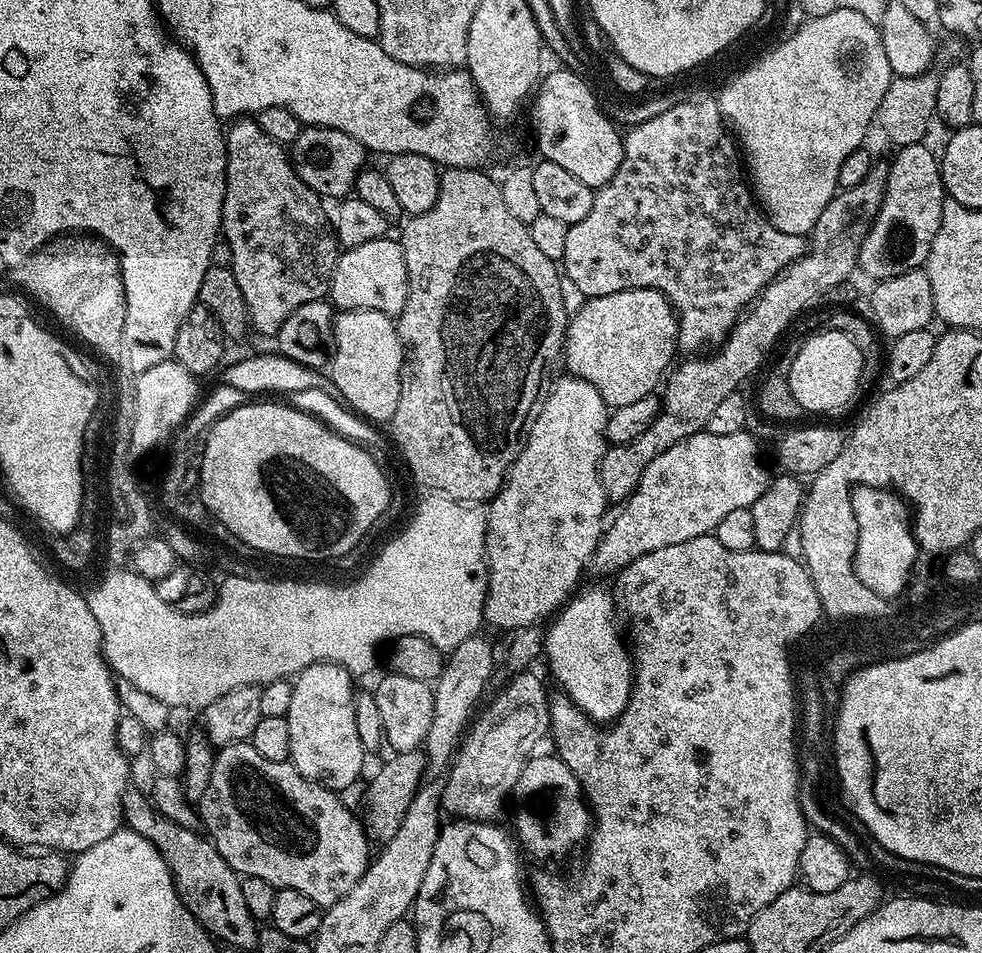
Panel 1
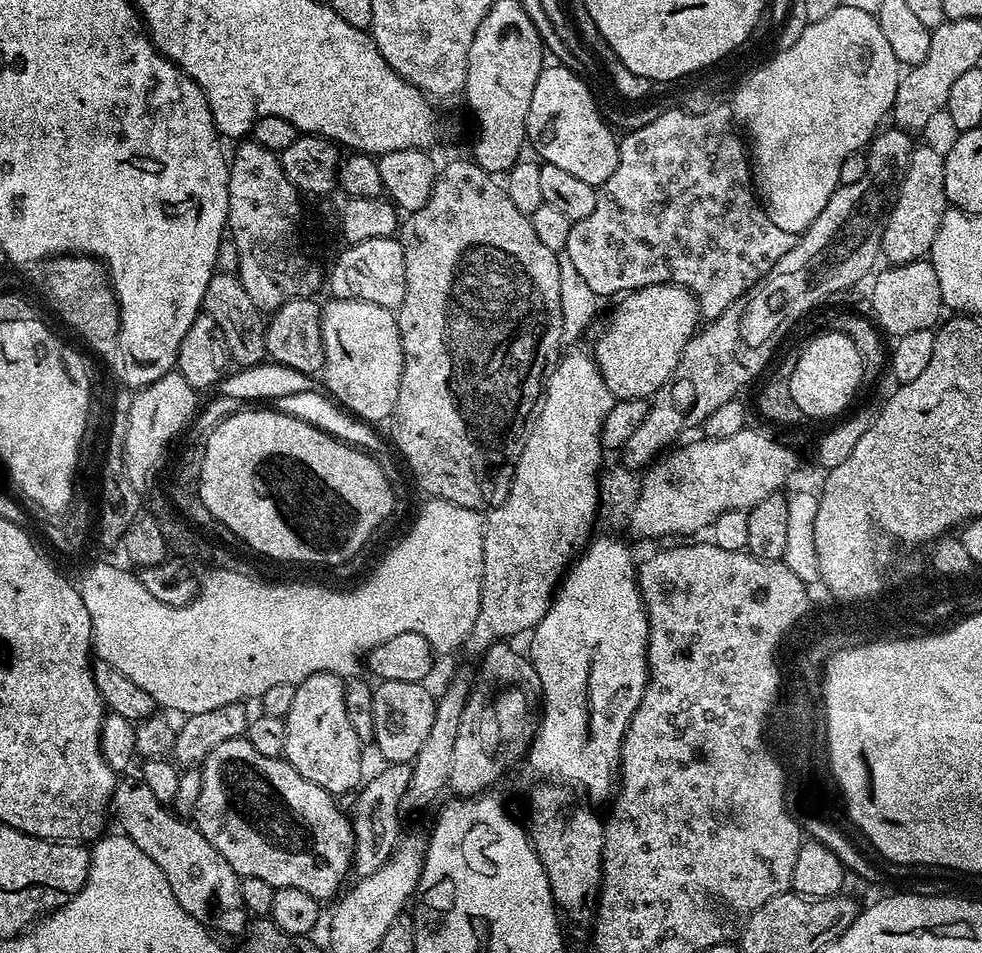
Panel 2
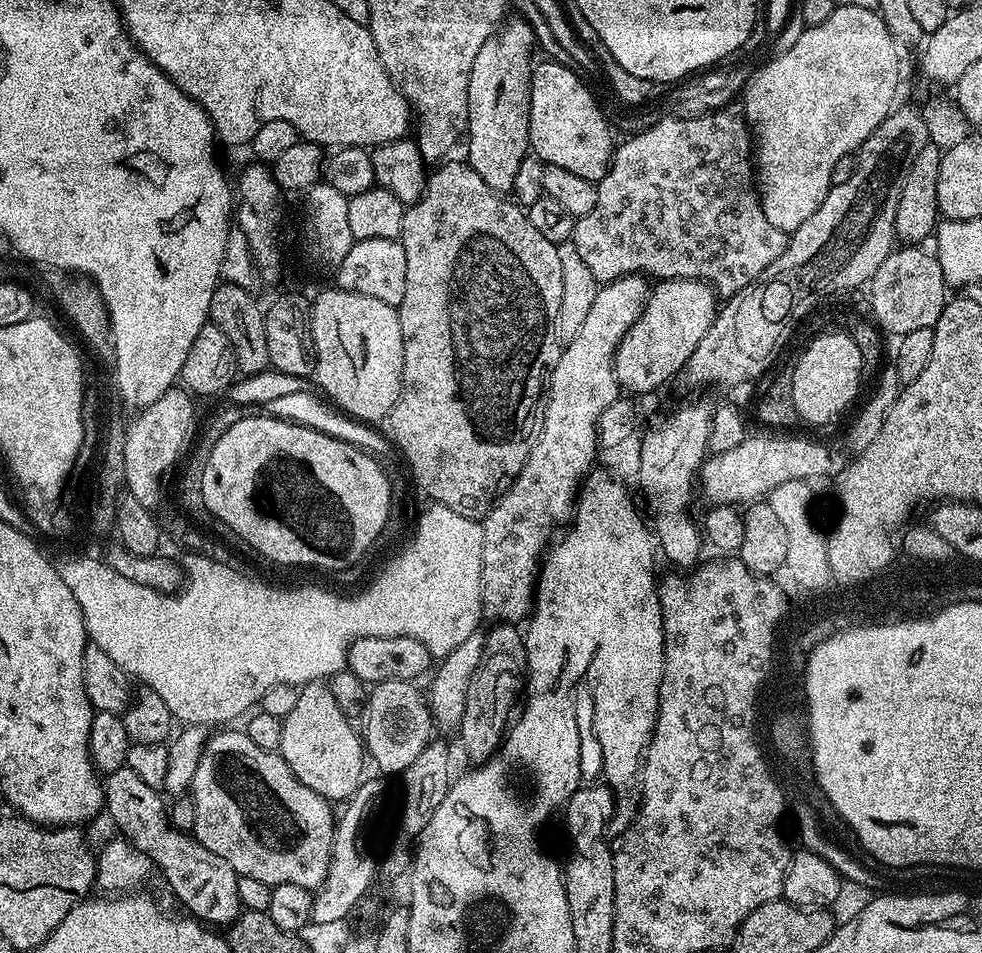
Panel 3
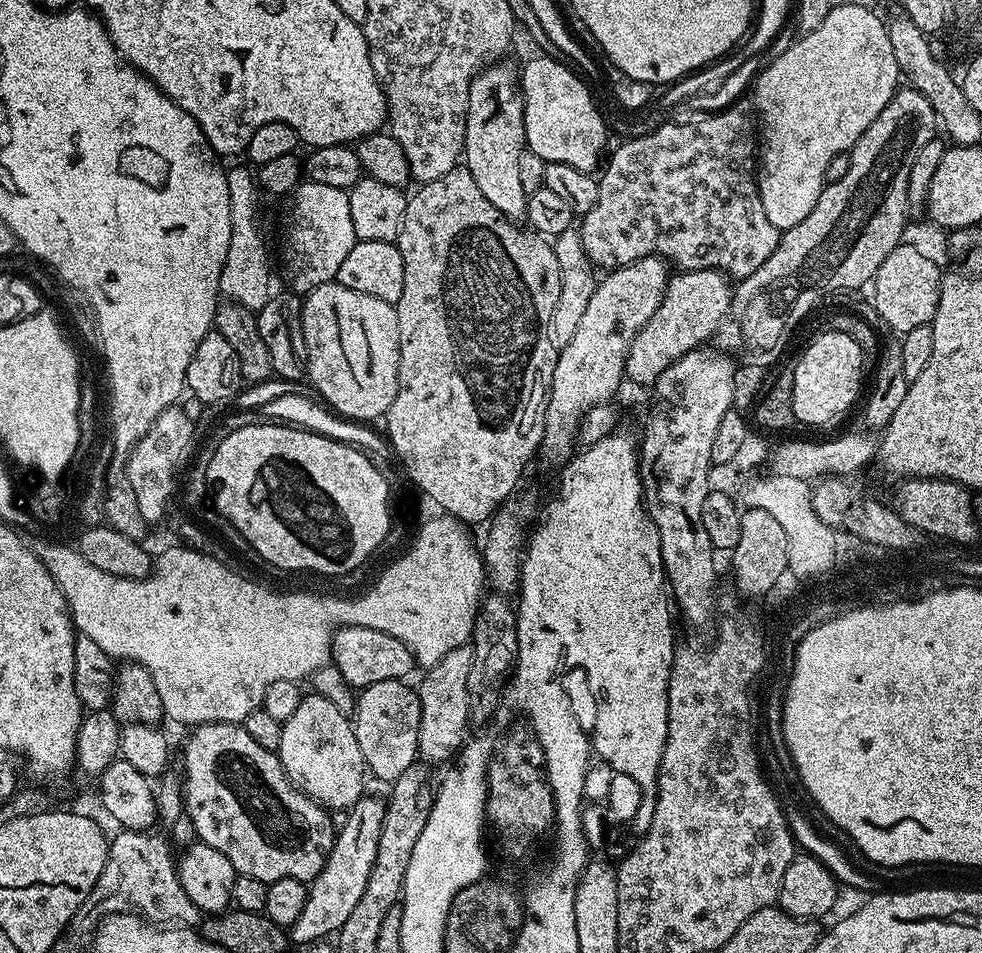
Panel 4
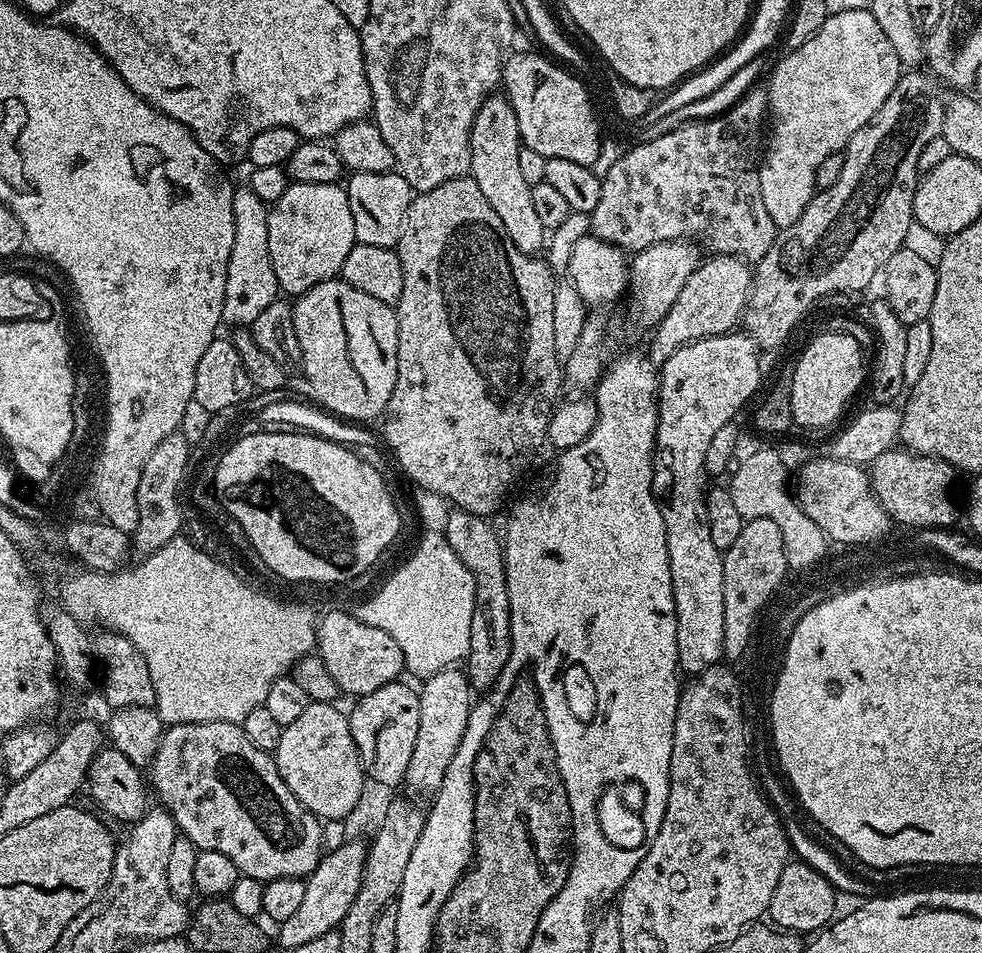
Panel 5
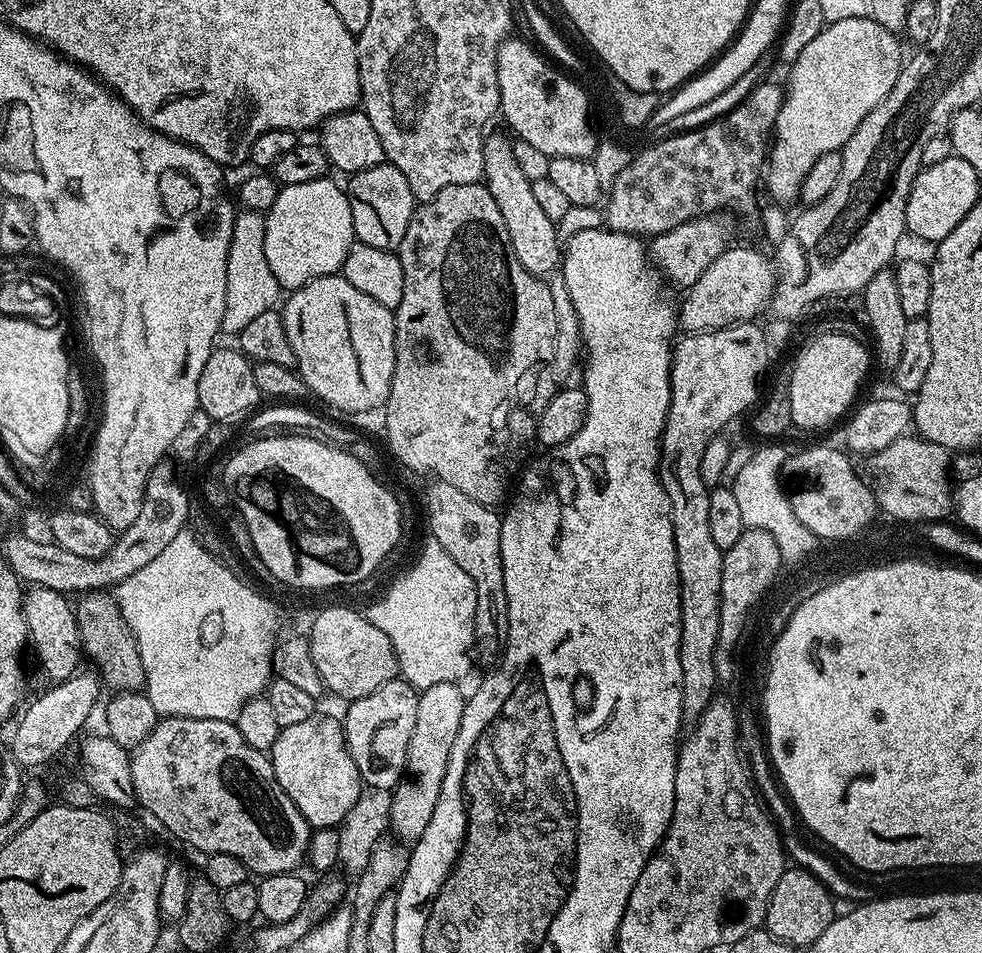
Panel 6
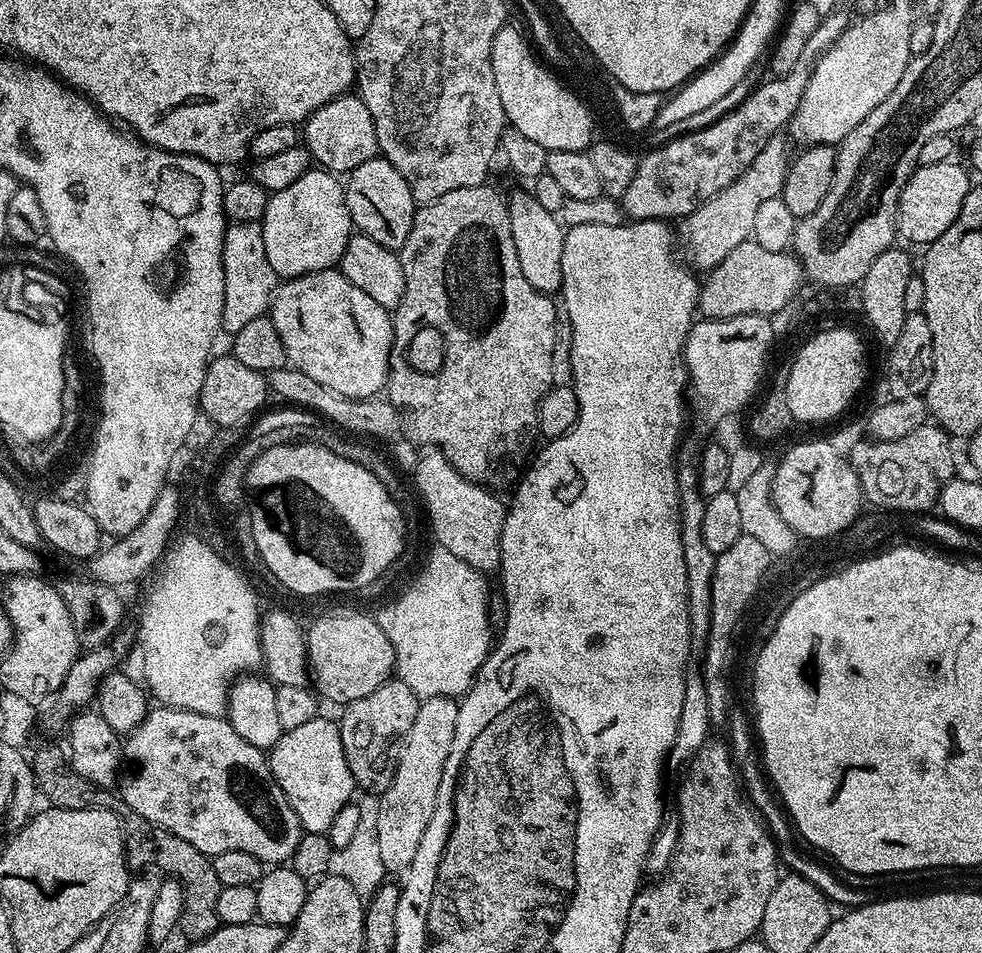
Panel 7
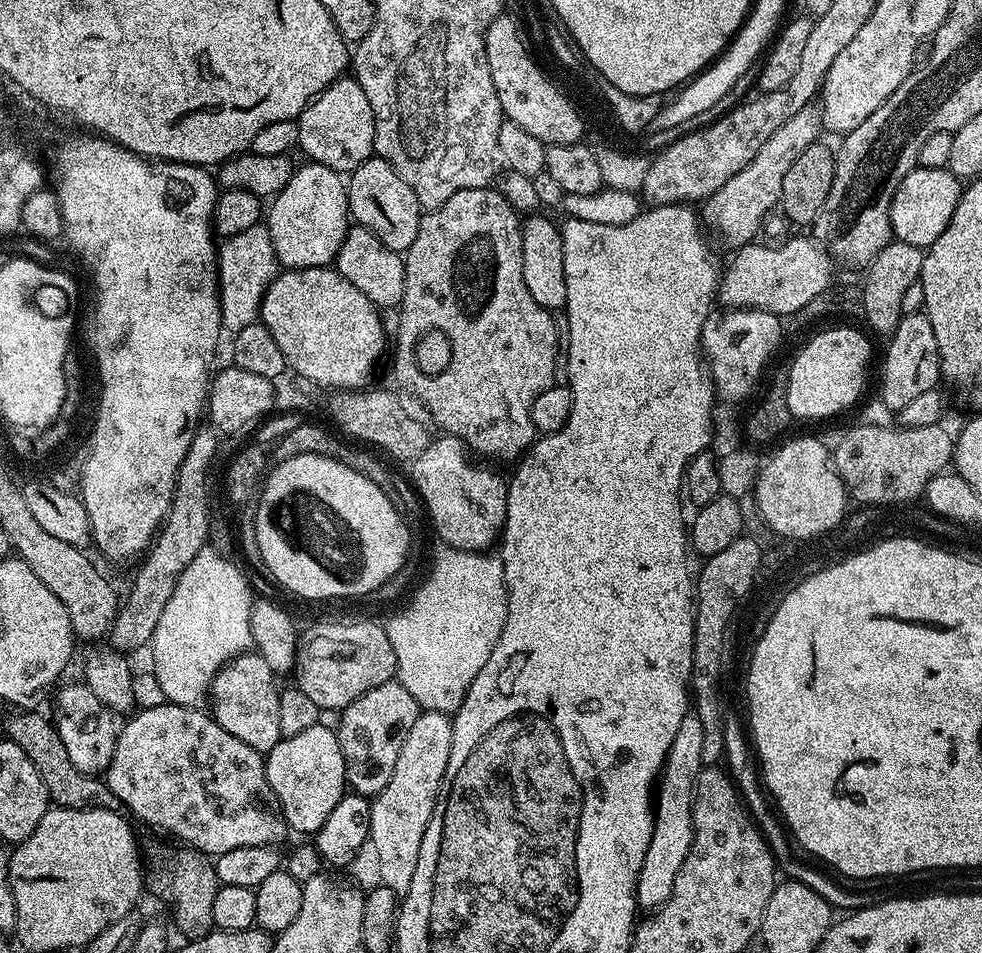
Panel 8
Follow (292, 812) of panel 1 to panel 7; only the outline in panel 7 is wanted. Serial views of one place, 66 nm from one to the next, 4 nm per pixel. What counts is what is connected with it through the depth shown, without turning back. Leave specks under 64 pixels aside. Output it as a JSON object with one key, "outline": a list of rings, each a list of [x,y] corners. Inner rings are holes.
{"outline":[[[156,706],[133,732],[127,733],[122,744],[122,775],[118,794],[137,814],[151,824],[186,838],[190,846],[202,850],[209,858],[226,854],[226,850],[242,850],[254,854],[265,866],[280,866],[291,861],[302,829],[298,814],[286,802],[282,786],[268,765],[265,749],[250,746],[224,716],[194,714],[185,708]]]}

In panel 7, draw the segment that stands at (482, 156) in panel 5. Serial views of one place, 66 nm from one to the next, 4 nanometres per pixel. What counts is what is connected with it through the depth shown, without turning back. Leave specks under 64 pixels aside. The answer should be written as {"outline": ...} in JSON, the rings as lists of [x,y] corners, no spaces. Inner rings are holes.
{"outline":[[[531,191],[516,192],[507,197],[510,214],[510,234],[514,234],[514,250],[518,250],[518,266],[522,266],[522,275],[534,290],[556,294],[563,289],[562,250],[564,249],[563,223],[534,199]]]}

